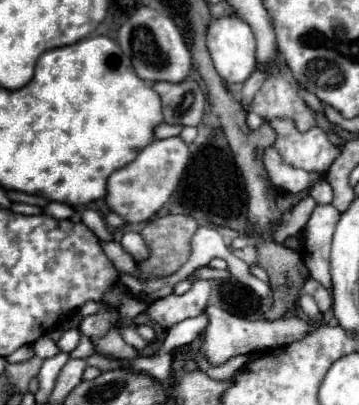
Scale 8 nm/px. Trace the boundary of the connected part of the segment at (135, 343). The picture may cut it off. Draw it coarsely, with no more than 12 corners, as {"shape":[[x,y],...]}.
{"shape":[[135,328],[121,330],[129,346],[141,350],[147,340],[135,332]]}

